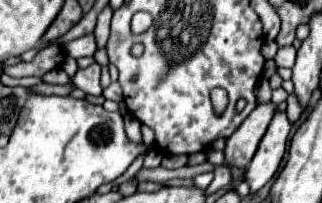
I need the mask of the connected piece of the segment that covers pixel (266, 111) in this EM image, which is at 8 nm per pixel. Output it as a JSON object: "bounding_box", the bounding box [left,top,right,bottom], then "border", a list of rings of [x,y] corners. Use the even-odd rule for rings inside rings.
{"bounding_box":[226,103,286,169],"border":[[[260,103],[256,109],[244,119],[244,123],[238,127],[236,135],[226,139],[226,161],[230,165],[246,169],[252,161],[260,139],[264,137],[264,131],[268,129],[272,115],[276,111],[284,111],[286,103]]]}

